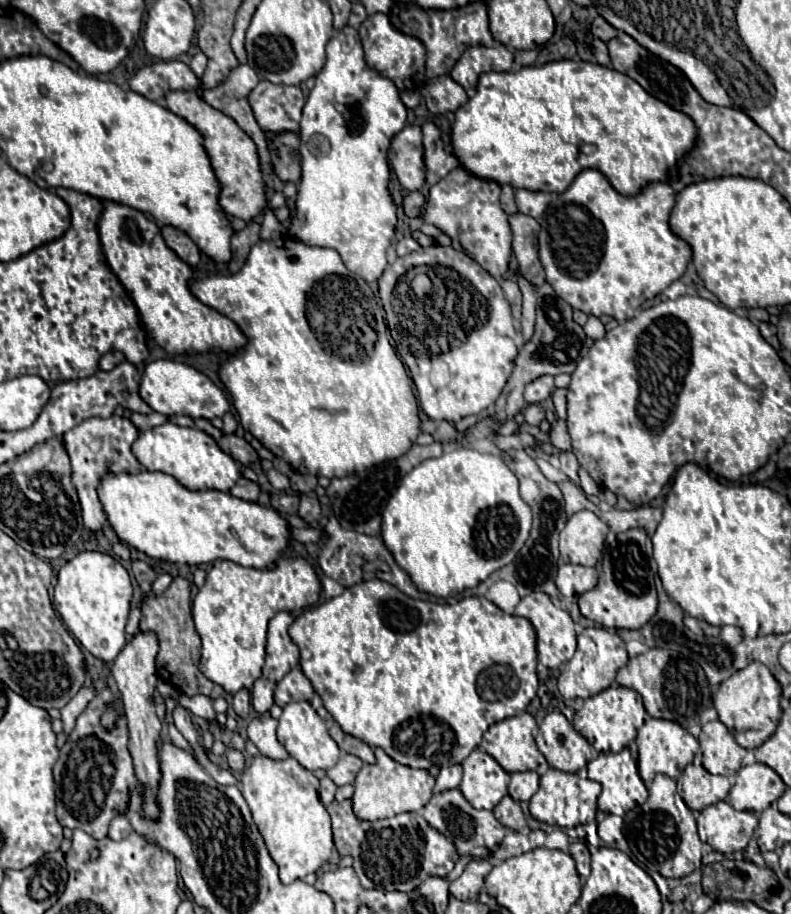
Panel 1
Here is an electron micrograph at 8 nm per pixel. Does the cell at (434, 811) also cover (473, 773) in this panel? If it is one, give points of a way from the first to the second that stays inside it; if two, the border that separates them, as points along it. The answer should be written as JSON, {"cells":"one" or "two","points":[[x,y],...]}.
{"cells":"two","points":[[459,788],[464,799],[474,809],[493,810]]}

